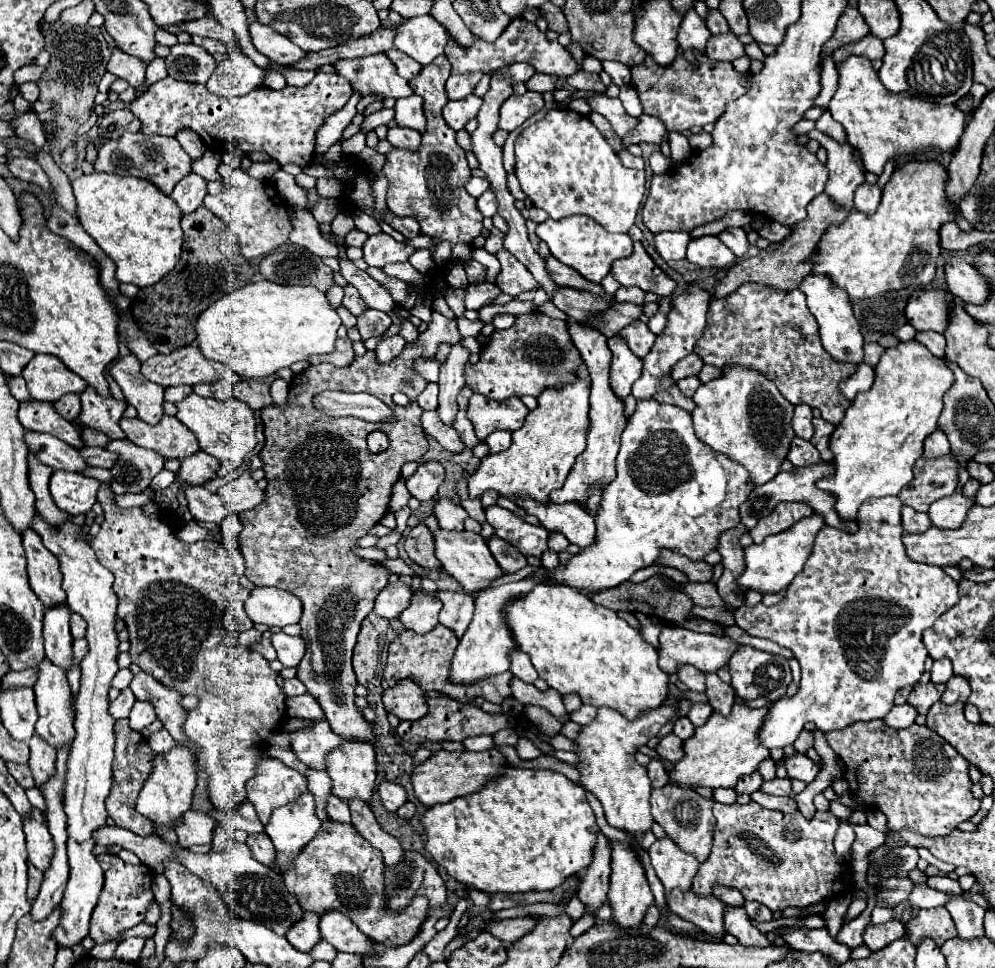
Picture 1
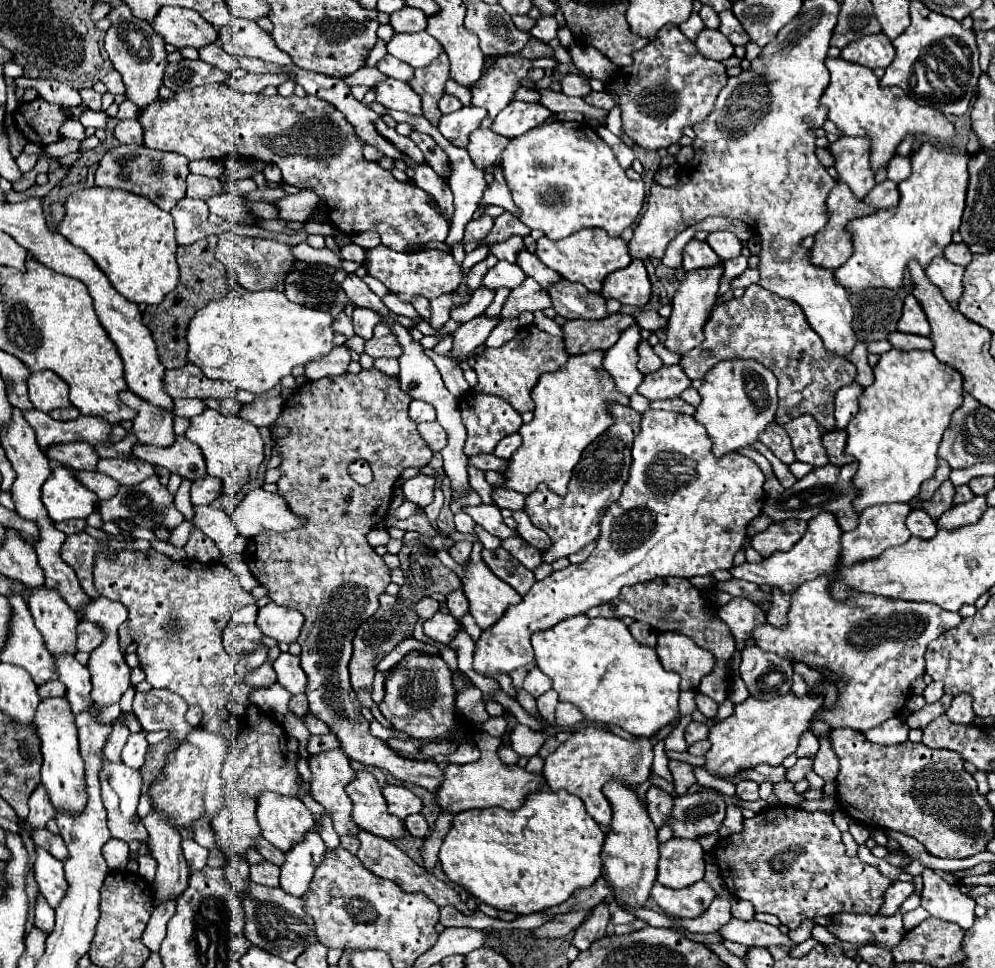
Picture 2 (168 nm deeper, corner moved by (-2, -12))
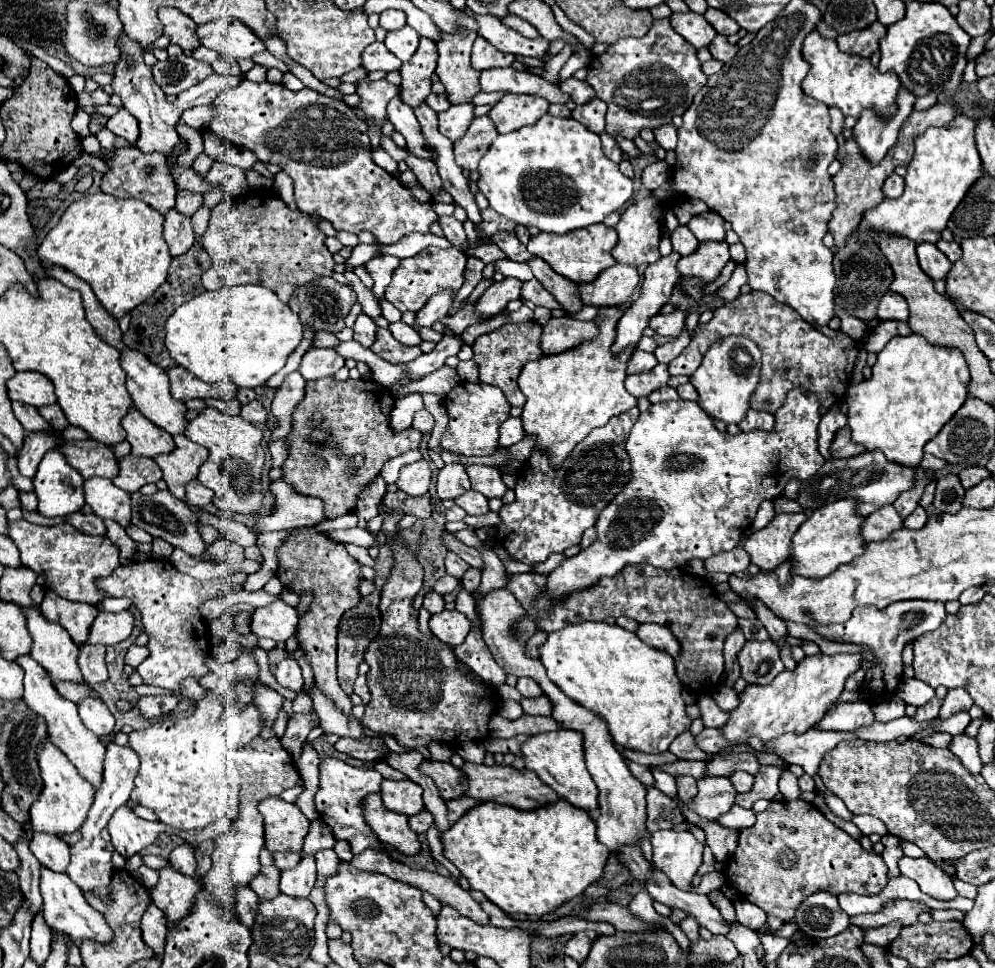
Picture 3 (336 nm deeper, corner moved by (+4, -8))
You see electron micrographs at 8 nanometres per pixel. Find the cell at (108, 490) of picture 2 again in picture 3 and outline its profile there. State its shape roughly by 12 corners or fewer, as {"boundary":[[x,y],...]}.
{"boundary":[[99,476],[85,502],[99,518],[129,524],[129,494]]}

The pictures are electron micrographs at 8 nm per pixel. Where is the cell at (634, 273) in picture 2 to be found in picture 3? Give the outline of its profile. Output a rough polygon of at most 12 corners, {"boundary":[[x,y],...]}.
{"boundary":[[617,264],[579,284],[583,304],[621,306],[641,278]]}

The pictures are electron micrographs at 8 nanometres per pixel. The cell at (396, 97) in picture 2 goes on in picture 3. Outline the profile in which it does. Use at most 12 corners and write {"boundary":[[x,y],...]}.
{"boundary":[[401,92],[387,104],[387,118],[405,136],[407,150],[433,158],[413,108]]}

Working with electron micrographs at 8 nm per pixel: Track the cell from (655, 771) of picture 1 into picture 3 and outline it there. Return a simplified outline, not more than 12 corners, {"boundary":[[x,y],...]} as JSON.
{"boundary":[[647,786],[647,830],[683,822],[679,806]]}

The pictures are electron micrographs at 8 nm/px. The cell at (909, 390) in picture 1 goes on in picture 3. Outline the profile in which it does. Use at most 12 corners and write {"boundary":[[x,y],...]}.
{"boundary":[[895,336],[847,388],[851,440],[917,468],[963,406],[959,350]]}

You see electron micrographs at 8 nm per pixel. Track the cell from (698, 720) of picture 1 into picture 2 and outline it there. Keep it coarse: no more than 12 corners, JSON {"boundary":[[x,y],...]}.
{"boundary":[[691,722],[685,730],[685,742],[705,740],[709,728],[705,724]]}

